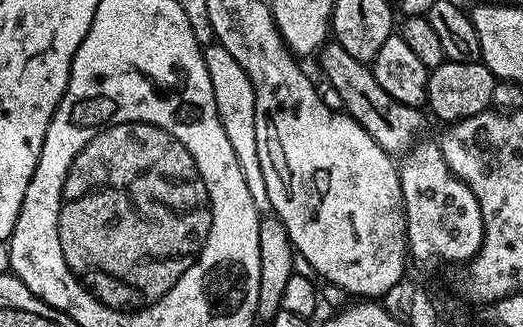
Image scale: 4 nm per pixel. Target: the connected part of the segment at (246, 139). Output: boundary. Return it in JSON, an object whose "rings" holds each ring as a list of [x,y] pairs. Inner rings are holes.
{"rings":[[[212,44],[203,50],[205,68],[209,72],[209,84],[213,84],[213,100],[217,104],[217,116],[221,120],[221,128],[225,128],[225,136],[229,136],[229,145],[237,156],[237,164],[241,164],[241,176],[245,176],[245,184],[249,187],[249,196],[253,196],[253,204],[257,204],[260,212],[271,210],[269,192],[265,190],[265,175],[261,172],[261,159],[257,156],[257,120],[255,119],[255,93],[249,76],[245,76],[245,68],[225,52],[225,48]]]}

